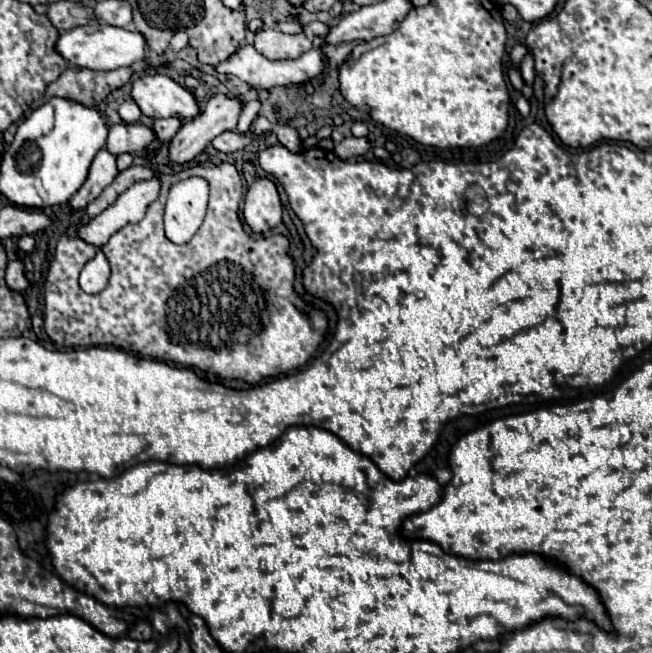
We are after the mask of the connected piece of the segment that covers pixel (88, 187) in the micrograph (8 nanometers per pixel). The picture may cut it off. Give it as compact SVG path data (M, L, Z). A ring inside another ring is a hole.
M105 148L99 150L95 160L93 160L93 164L91 164L91 170L89 170L89 176L87 176L85 184L69 200L71 212L83 210L89 202L93 202L113 182L113 178L117 174L119 174L119 170L115 166L115 156L109 154Z

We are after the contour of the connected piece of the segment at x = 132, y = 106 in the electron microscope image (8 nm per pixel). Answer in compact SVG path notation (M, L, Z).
M125 100L125 102L119 106L119 116L121 116L121 120L125 120L127 124L131 124L131 122L137 122L137 120L141 118L141 110L139 110L139 106L137 106L135 102Z

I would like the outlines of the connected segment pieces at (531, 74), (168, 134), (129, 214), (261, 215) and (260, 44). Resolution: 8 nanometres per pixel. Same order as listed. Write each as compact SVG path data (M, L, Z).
M529 51L521 62L520 70L523 80L528 84L533 85L535 78L534 59Z
M170 117L165 120L155 120L155 134L157 134L157 140L171 140L177 130L181 127L181 121L179 118Z
M157 178L133 184L127 192L123 192L117 198L113 206L109 206L103 214L99 214L87 226L83 226L79 230L79 236L97 248L103 246L111 238L111 234L121 230L125 224L139 222L145 216L147 206L157 198L157 194L159 194Z
M267 178L255 180L245 196L243 218L253 232L269 232L281 222L281 200L275 184Z
M309 22L303 26L299 34L283 34L273 28L263 28L255 34L255 48L267 60L293 59L313 48L313 38L323 36L327 32L327 24Z

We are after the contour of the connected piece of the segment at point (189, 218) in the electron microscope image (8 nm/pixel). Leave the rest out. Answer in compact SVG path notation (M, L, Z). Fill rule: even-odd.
M199 176L171 186L165 206L165 234L175 244L185 244L199 230L207 210L209 186L199 186Z

